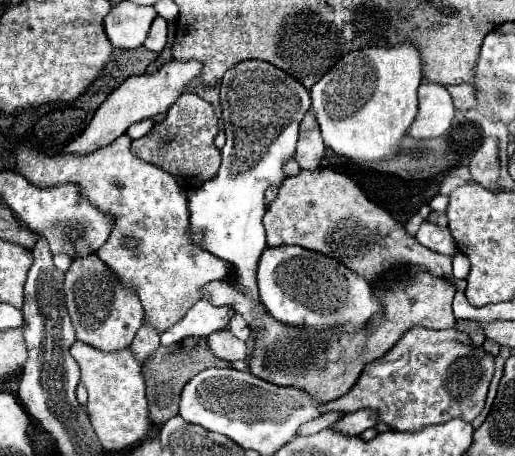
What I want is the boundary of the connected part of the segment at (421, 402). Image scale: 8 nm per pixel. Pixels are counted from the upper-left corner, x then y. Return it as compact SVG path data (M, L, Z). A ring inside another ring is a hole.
M415 326L403 334L403 338L393 346L391 352L387 352L383 358L373 360L365 366L361 378L357 384L341 398L325 402L321 408L323 412L355 412L361 408L371 408L379 412L379 420L389 424L393 430L403 430L403 432L415 432L431 424L443 424L453 418L463 418L463 420L475 420L475 416L483 410L487 390L493 378L493 356L487 354L483 348L465 344L455 338L455 330L429 330Z

